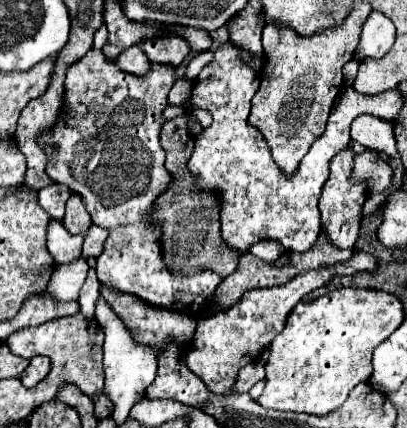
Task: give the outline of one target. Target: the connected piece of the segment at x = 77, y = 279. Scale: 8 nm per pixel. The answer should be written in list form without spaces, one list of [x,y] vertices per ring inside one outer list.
[[[76,259],[68,265],[56,265],[52,279],[48,283],[48,289],[54,293],[58,299],[74,299],[78,297],[80,287],[86,281],[90,265],[84,259]]]

